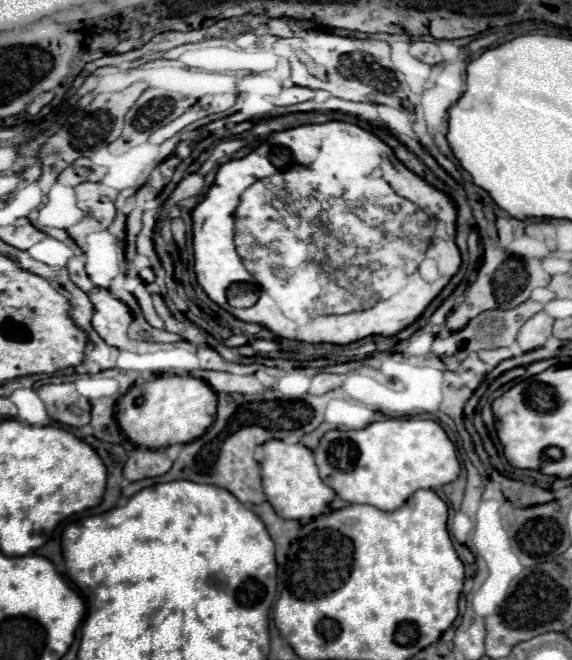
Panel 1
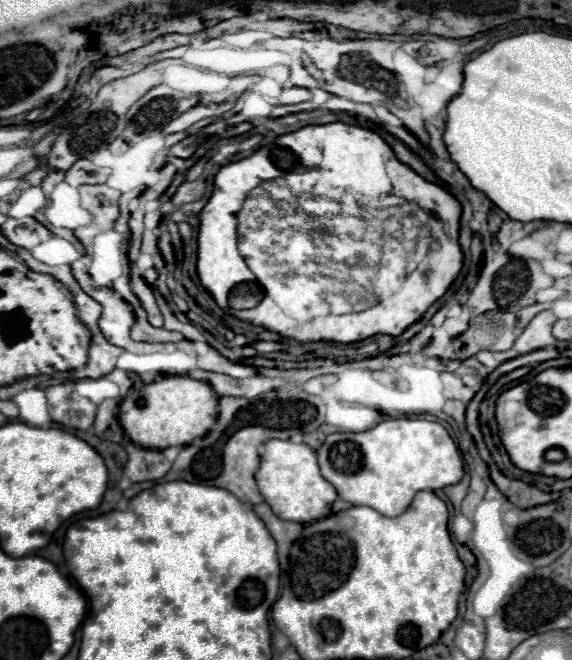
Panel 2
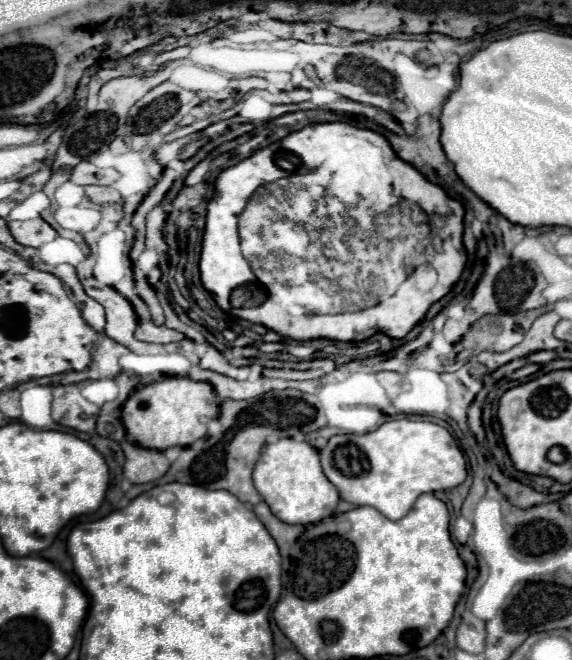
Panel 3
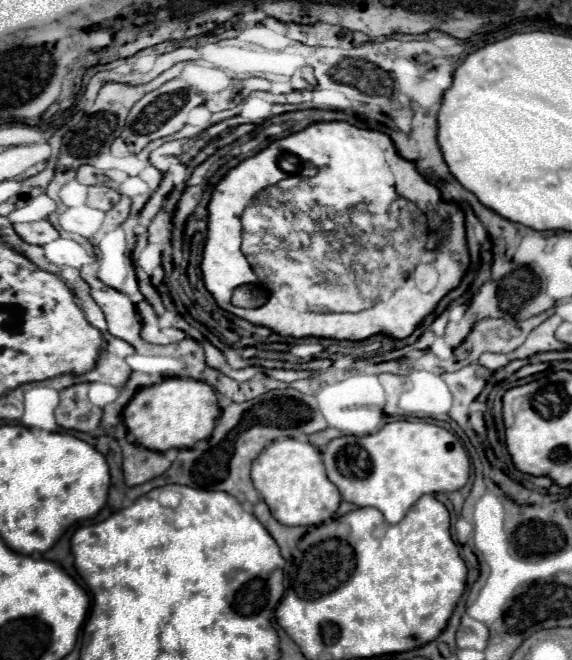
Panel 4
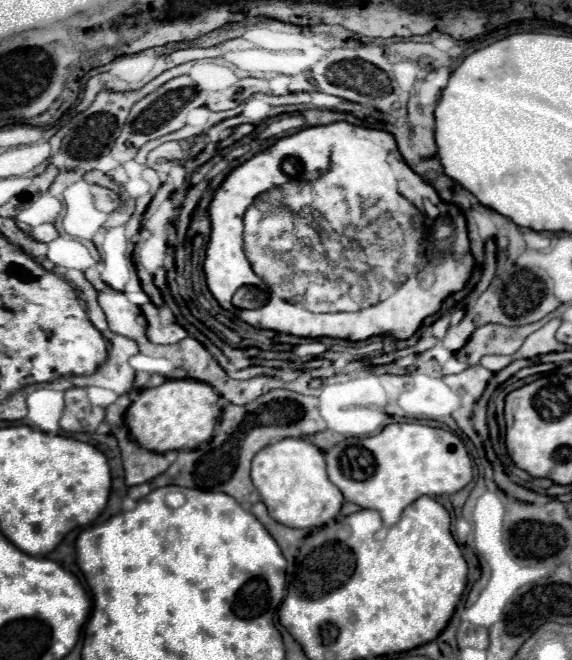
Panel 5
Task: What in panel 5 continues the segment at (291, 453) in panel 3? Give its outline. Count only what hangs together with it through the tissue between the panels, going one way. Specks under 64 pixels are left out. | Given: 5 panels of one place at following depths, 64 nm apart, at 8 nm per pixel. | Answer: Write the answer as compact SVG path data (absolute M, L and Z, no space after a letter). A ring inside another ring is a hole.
M284 438L276 444L266 446L260 450L254 460L252 460L252 482L256 490L260 492L262 502L268 506L268 514L290 528L320 528L328 520L336 518L340 512L340 506L344 504L342 492L328 480L326 468L324 468L324 454L320 448L316 448L308 440L298 440L298 438Z

